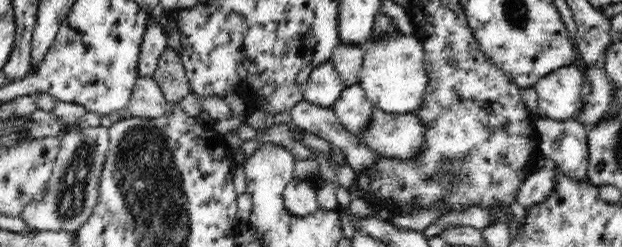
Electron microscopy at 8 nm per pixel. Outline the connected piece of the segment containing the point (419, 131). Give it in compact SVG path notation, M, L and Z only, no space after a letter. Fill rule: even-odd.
M374 108L369 127L355 137L385 158L409 160L425 150L425 127L415 113L397 115Z

